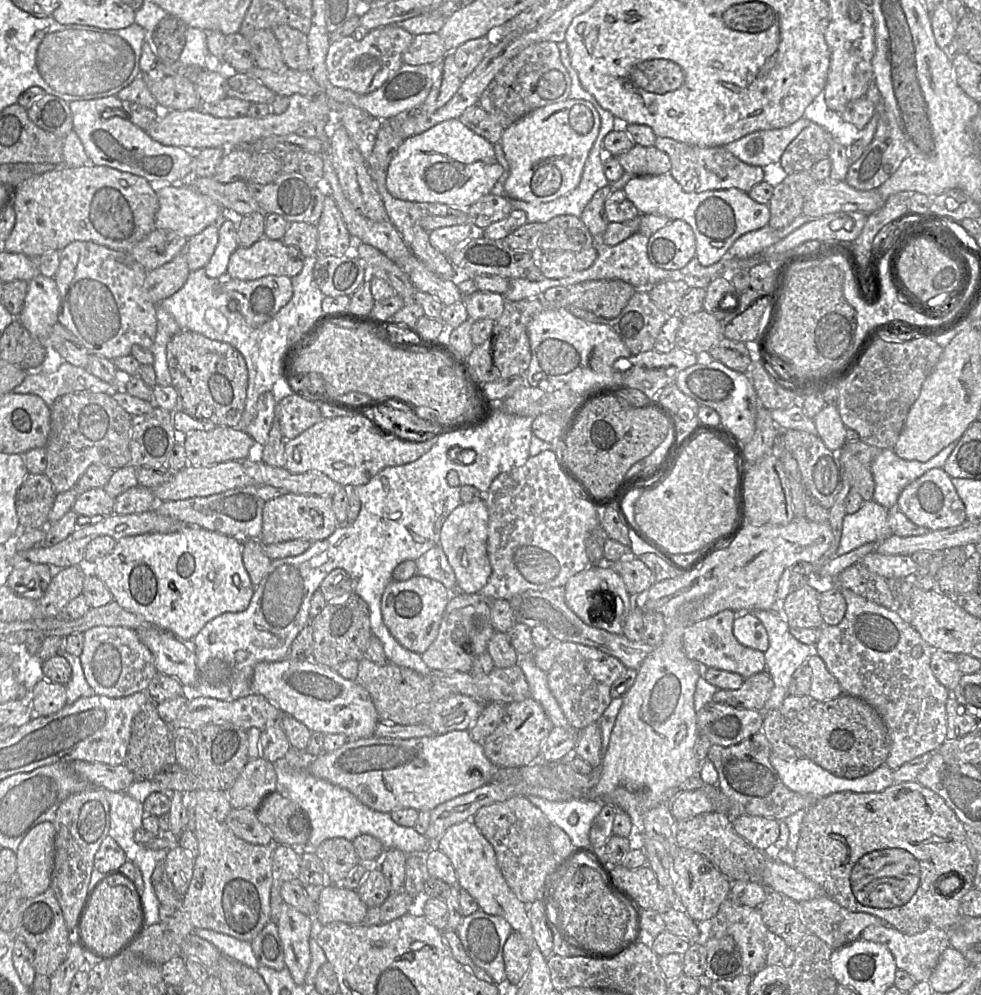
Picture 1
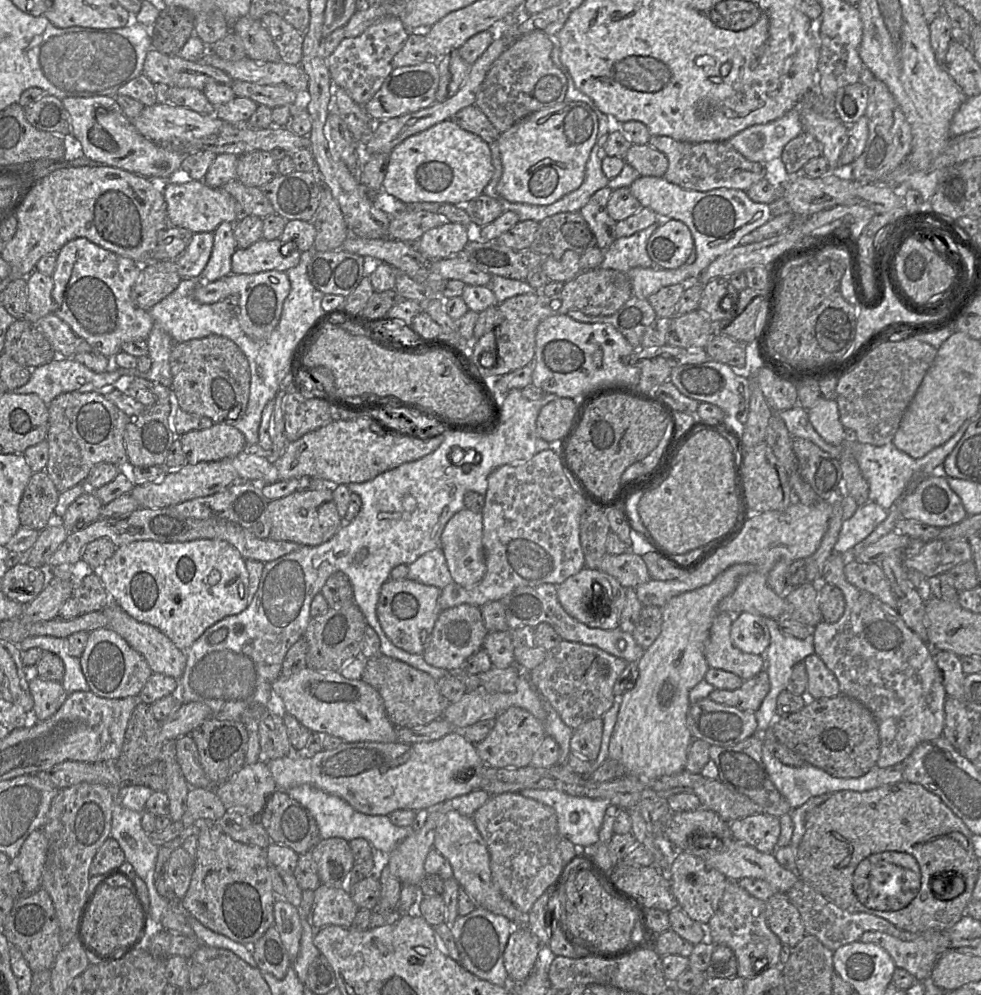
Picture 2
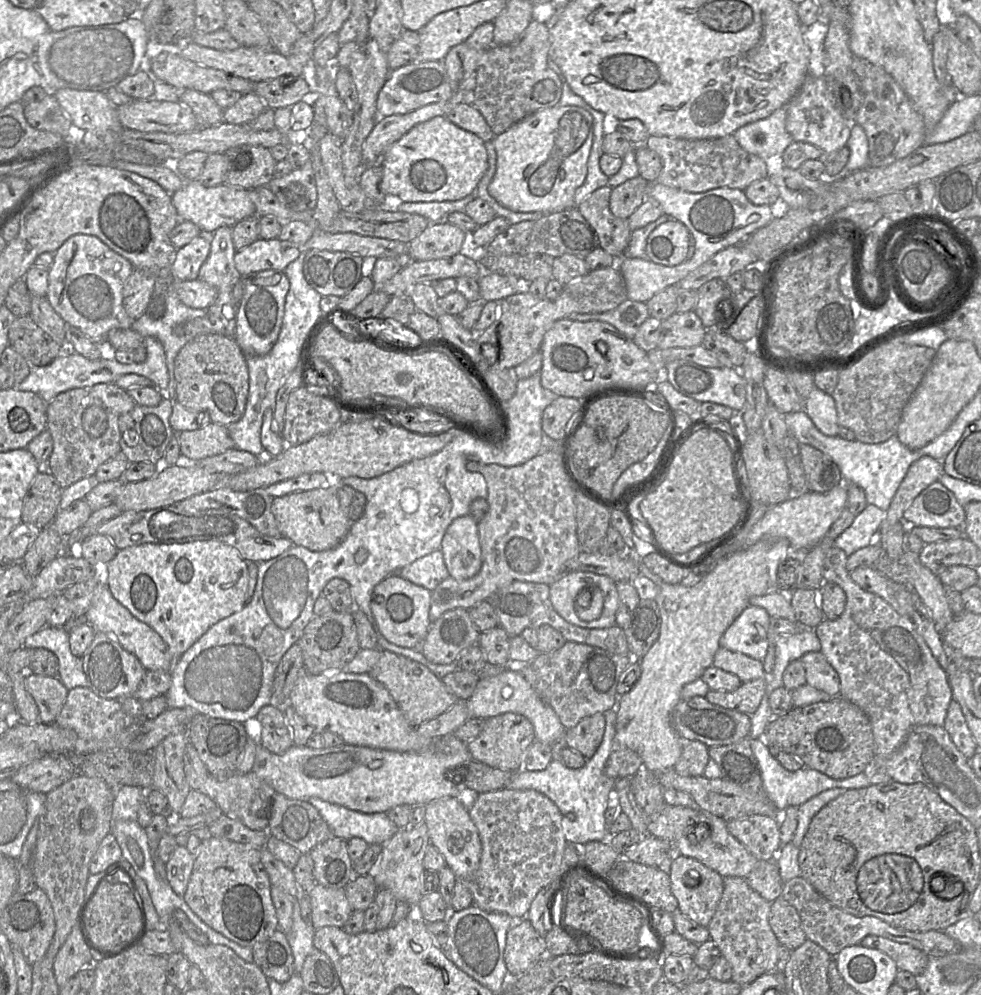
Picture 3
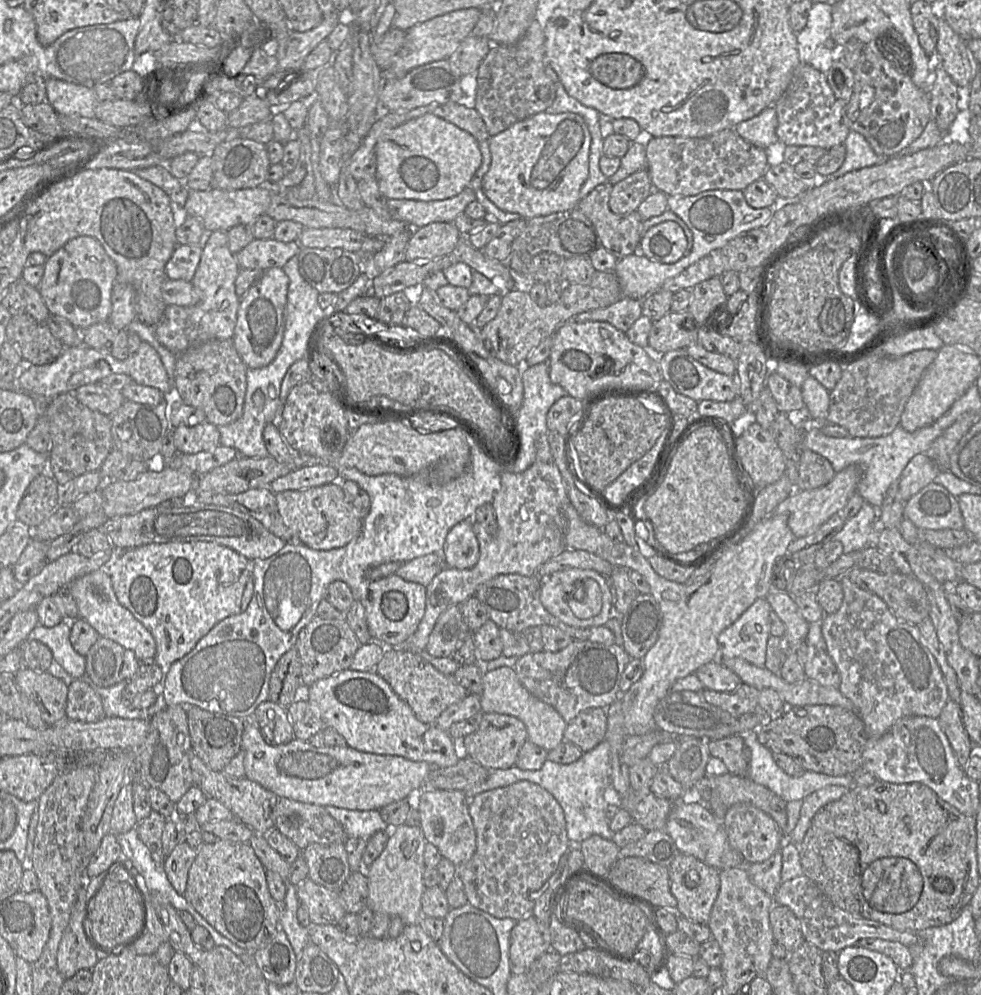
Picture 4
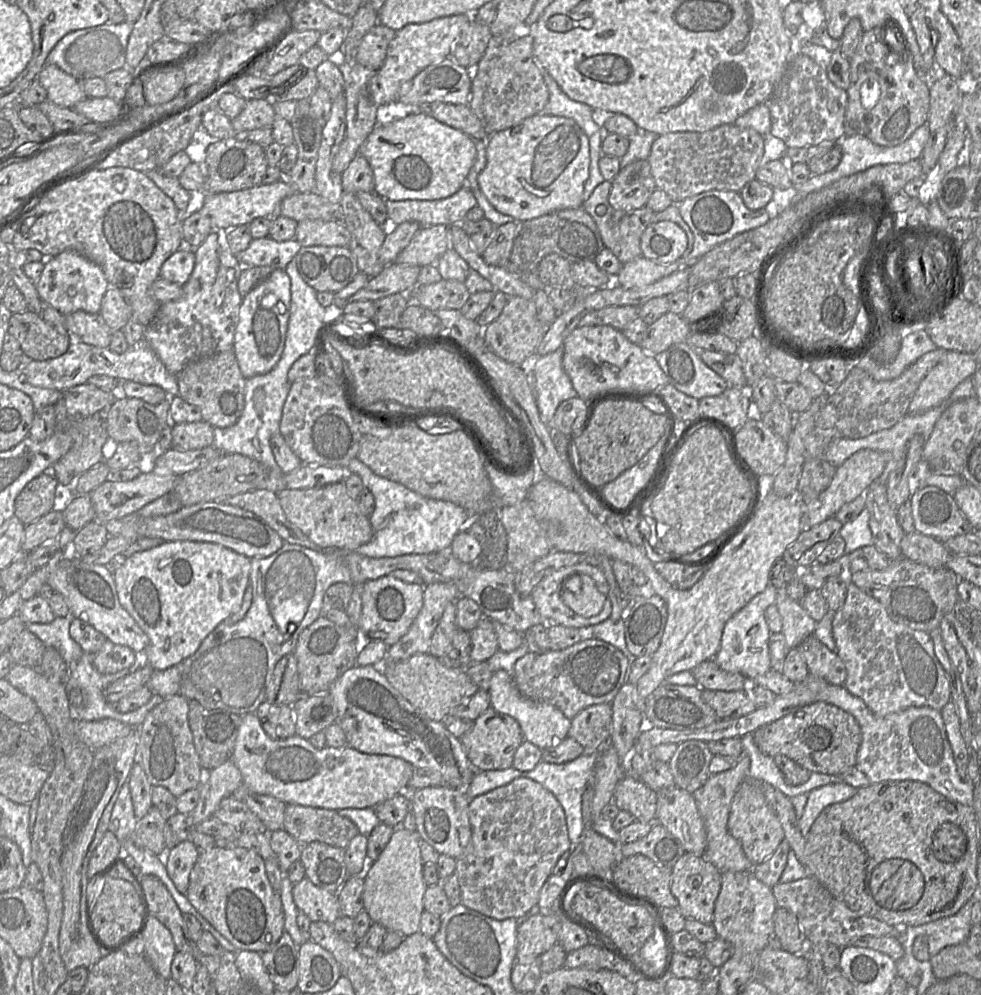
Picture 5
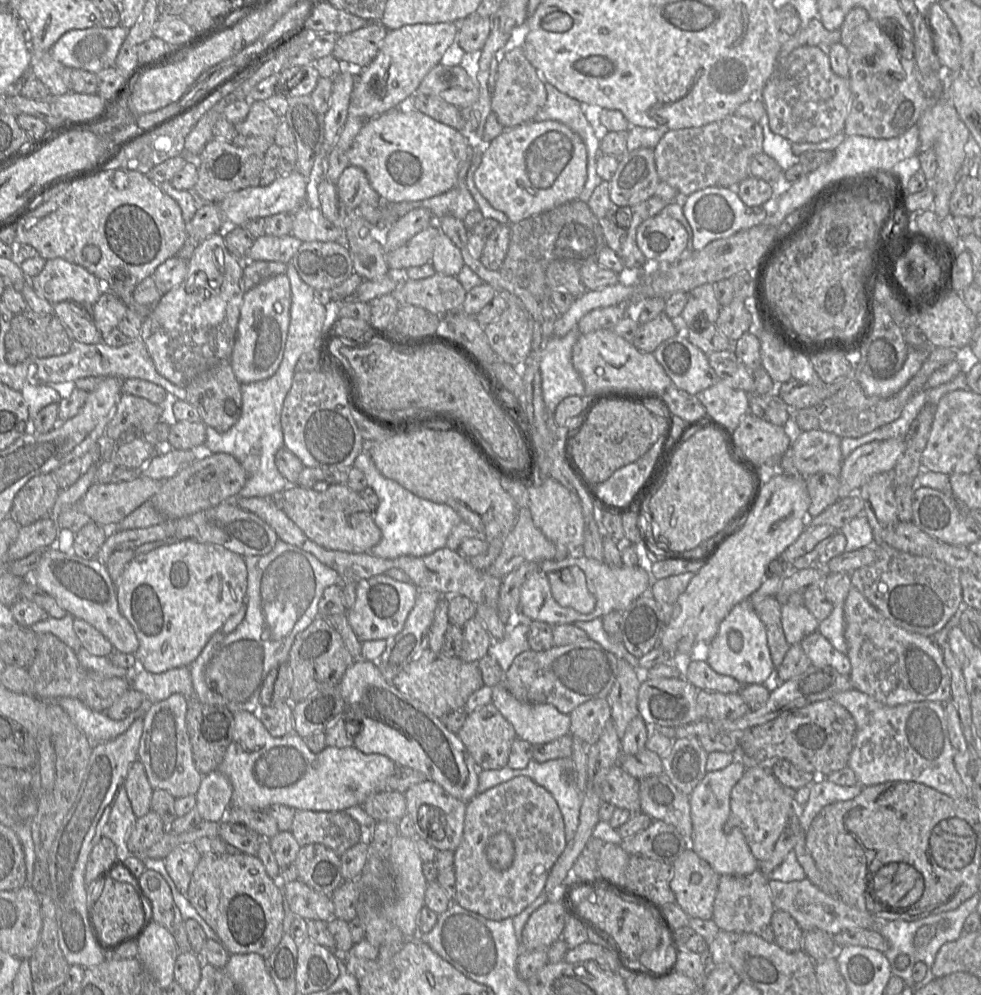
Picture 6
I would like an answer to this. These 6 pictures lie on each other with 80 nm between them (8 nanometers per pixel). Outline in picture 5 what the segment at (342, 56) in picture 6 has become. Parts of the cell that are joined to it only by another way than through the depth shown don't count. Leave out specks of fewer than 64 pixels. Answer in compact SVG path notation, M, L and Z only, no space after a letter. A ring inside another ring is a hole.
M382 24L375 25L358 46L355 61L371 70L379 70L386 59L389 43L395 35L395 30Z

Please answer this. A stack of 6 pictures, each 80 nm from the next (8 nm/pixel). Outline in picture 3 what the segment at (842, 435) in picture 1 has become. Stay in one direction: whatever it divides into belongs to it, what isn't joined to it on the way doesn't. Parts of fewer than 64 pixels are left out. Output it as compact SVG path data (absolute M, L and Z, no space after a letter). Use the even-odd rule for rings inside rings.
M815 387L804 401L804 411L822 434L838 436L837 410L831 395Z

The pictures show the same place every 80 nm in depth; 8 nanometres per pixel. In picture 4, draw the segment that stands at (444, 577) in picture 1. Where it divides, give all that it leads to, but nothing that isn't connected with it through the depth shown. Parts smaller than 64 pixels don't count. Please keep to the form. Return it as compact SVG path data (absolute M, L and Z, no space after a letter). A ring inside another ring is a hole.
M432 553L403 563L395 574L405 581L419 583L427 587L444 567L442 556Z

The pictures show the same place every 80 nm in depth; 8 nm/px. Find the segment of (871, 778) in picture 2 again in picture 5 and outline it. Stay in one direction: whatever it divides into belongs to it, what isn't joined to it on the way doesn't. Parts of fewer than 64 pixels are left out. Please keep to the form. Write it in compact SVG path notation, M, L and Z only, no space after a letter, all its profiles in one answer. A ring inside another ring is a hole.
M753 733L741 737L743 752L750 757L750 769L747 779L760 780L779 789L783 794L792 798L799 794L808 794L813 789L834 783L842 782L840 775L827 775L812 772L807 782L801 785L791 785L784 778L777 767L774 757L762 753L755 744Z

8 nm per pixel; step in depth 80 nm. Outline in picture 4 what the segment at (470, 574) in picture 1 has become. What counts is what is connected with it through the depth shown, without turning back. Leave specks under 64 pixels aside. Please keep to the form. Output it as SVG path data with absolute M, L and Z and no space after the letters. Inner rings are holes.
M463 520L448 532L441 552L445 567L469 569L479 560L479 543L472 528L472 520Z

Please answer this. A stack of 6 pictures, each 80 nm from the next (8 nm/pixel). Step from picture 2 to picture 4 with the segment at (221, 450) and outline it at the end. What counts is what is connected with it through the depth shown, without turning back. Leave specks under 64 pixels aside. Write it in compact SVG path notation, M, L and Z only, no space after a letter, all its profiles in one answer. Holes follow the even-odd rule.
M208 421L195 426L176 427L173 439L179 454L209 452L221 445L219 428Z

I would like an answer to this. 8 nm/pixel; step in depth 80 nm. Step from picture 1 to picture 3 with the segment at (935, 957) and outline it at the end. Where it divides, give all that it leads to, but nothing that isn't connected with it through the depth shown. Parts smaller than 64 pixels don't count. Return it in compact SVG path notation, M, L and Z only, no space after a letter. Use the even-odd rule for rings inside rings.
M870 935L861 940L860 945L886 953L894 960L899 970L908 971L914 976L921 975L928 965L929 956L909 944Z

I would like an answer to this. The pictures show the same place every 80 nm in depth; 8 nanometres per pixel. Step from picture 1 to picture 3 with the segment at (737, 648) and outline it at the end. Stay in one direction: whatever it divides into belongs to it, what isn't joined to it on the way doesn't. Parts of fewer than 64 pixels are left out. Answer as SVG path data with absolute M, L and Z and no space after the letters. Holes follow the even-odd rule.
M720 647L715 653L713 666L736 675L742 683L764 678L763 662L740 652Z

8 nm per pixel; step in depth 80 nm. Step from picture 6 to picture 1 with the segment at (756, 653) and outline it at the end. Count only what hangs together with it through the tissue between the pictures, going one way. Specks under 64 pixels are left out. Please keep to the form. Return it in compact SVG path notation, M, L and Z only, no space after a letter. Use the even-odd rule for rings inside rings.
M740 613L733 624L733 634L742 645L766 652L769 639L763 623L753 613Z

